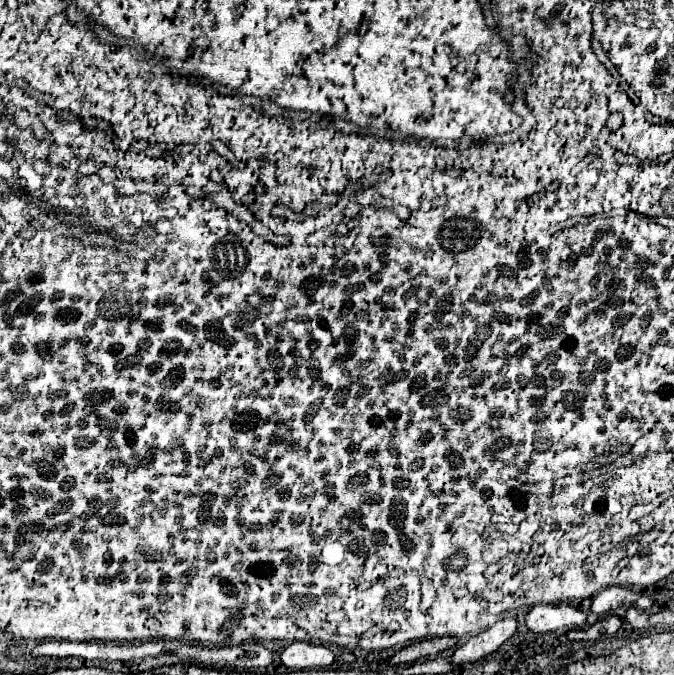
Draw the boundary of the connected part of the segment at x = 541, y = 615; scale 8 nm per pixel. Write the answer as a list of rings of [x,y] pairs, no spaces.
[[[539,604],[531,608],[531,612],[525,618],[525,624],[531,632],[553,632],[557,628],[573,626],[573,628],[583,628],[587,622],[587,616],[571,606],[571,604]]]

